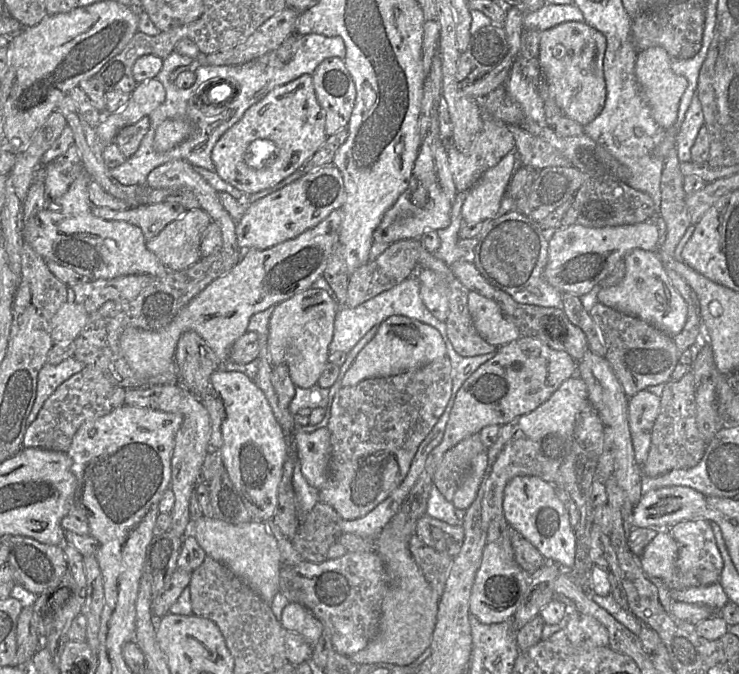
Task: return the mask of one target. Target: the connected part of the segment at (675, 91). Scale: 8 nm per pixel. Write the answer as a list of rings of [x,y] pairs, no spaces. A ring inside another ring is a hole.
[[[650,47],[638,52],[635,75],[655,122],[665,130],[670,129],[677,120],[679,101],[687,87],[687,80],[673,72],[670,66],[670,56],[661,47]]]

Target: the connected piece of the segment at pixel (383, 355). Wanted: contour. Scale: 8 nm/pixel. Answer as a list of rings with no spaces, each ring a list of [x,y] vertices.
[[[390,316],[379,324],[375,336],[358,353],[343,376],[341,386],[351,387],[366,379],[415,370],[446,356],[446,352],[442,336],[435,328],[406,316]]]

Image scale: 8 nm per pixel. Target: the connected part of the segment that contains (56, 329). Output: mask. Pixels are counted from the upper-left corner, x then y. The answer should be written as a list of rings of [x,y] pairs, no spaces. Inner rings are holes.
[[[65,302],[50,322],[53,344],[68,344],[74,341],[87,323],[89,314],[75,302]]]

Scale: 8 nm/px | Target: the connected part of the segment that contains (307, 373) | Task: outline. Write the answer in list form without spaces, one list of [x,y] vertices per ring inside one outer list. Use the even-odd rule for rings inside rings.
[[[310,288],[275,306],[270,317],[267,348],[272,368],[286,364],[296,387],[310,388],[328,363],[329,345],[333,339],[337,305],[329,294]]]

